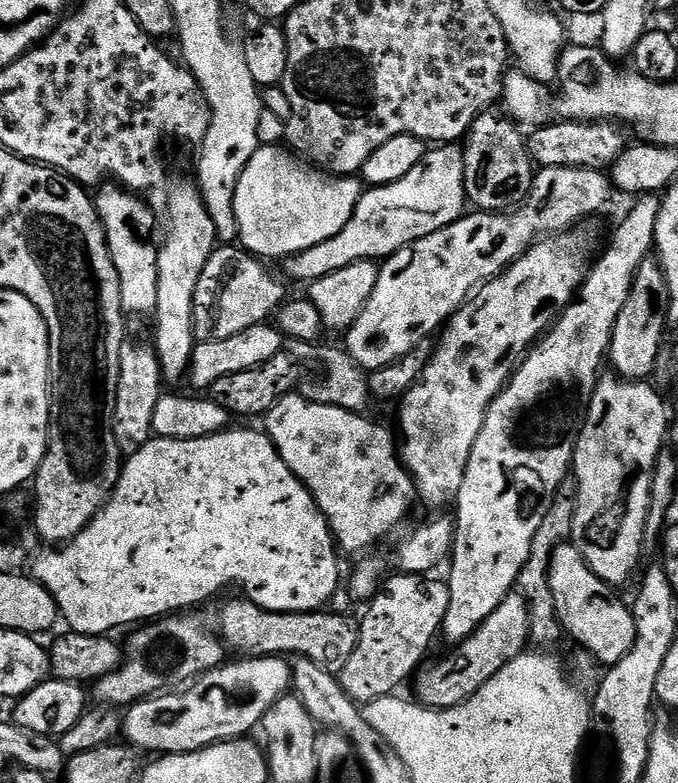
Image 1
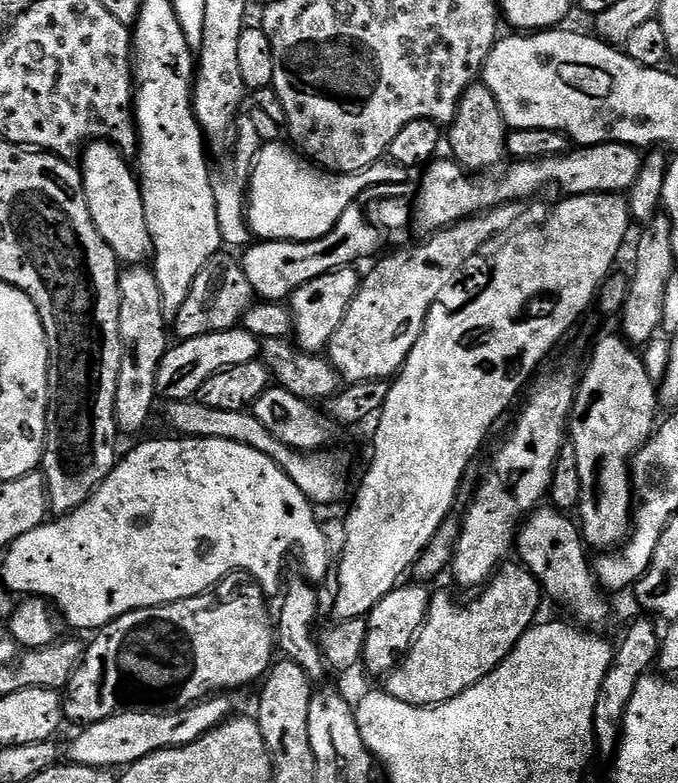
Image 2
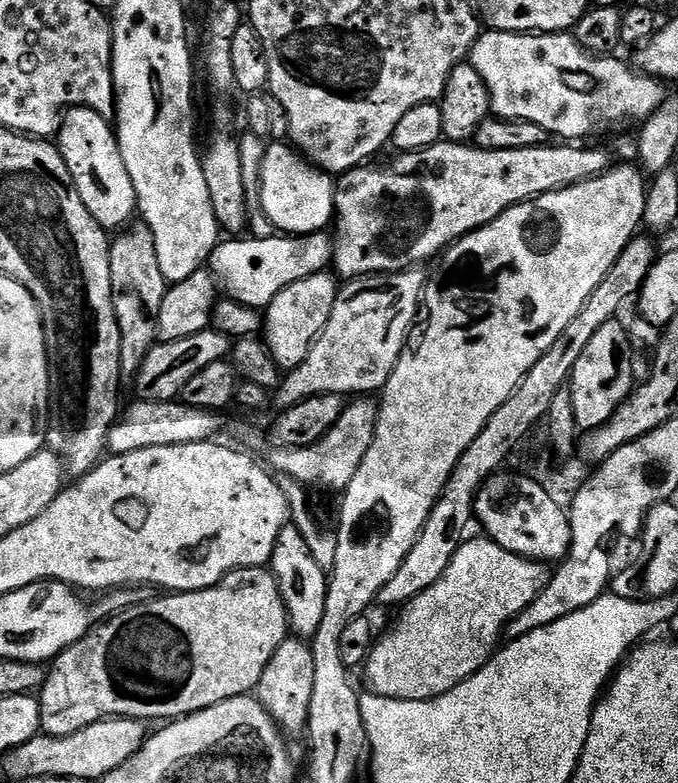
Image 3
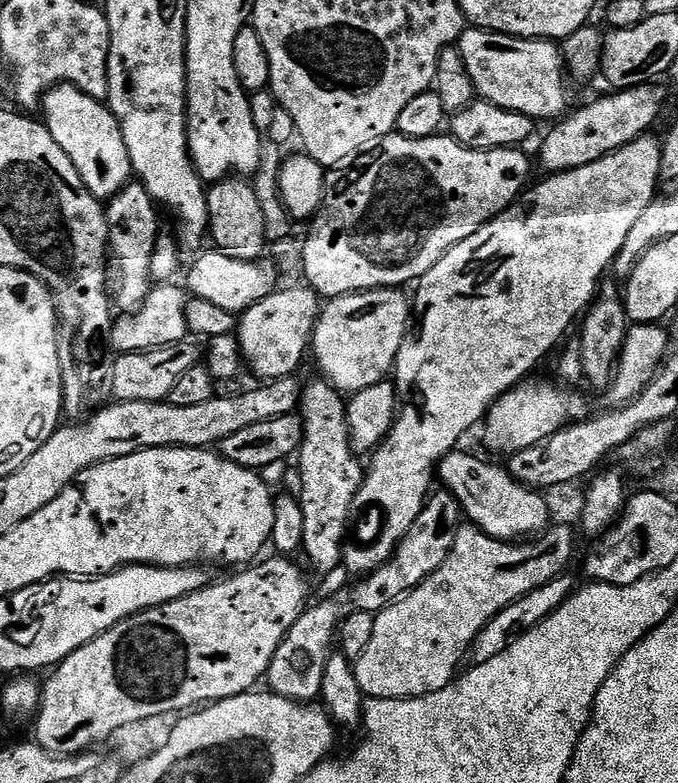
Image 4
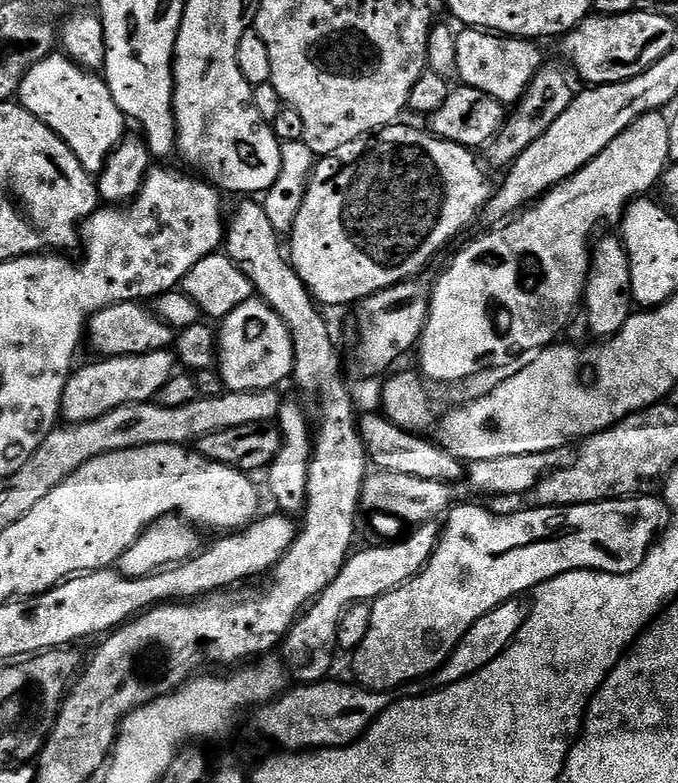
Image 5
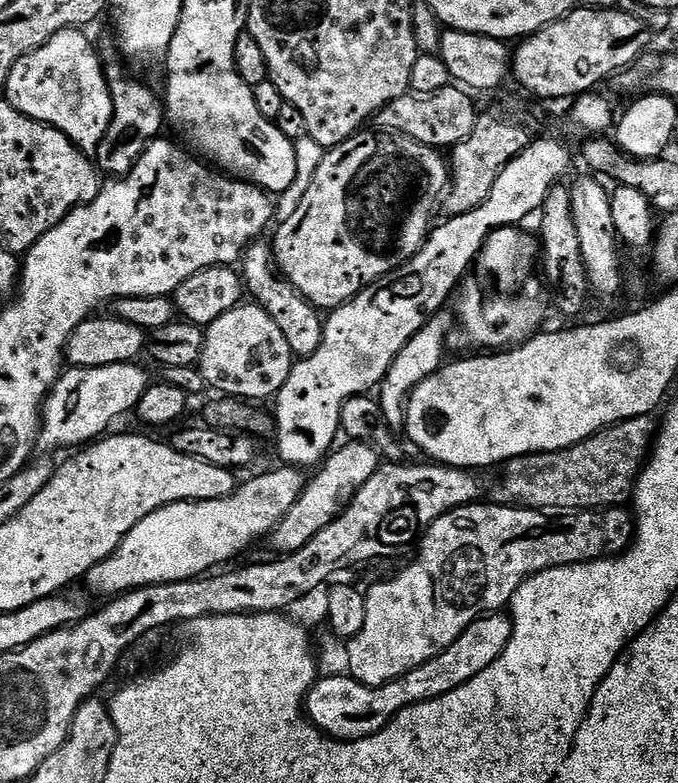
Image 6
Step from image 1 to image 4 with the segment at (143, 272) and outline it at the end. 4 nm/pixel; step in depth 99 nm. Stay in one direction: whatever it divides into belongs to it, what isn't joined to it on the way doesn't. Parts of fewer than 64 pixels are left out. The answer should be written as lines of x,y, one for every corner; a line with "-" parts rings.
58,84
44,96
43,112
43,123
47,124
54,142
66,150
86,190
90,190
94,198
107,202
130,183
134,176
130,154
124,145
122,130
105,101
90,98
90,94
72,84

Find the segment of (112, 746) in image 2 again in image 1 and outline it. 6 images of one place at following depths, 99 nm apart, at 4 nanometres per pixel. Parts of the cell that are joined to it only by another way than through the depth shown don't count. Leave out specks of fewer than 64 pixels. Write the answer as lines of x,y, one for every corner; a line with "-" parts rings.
279,655
236,659
240,660
225,662
197,676
183,690
136,701
123,713
123,739
144,754
171,754
197,752
221,740
247,737
268,708
289,691
292,670
289,661

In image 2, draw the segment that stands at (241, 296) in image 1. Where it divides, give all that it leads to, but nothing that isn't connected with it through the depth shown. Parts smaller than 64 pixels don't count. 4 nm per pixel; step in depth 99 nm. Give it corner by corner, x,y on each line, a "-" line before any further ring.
217,254
210,257
206,266
194,278
194,286
182,302
174,317
174,332
180,340
198,338
202,334
214,334
237,327
254,303
250,278
246,278
243,263
232,256

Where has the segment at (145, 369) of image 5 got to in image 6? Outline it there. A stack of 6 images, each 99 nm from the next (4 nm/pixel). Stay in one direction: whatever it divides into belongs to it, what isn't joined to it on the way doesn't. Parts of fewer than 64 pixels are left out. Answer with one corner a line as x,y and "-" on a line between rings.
133,362
101,368
69,367
57,379
52,391
44,397
38,432
38,448
44,451
41,453
52,454
48,452
55,448
76,450
87,446
103,437
119,416
127,412
129,415
150,383
150,377
138,365

